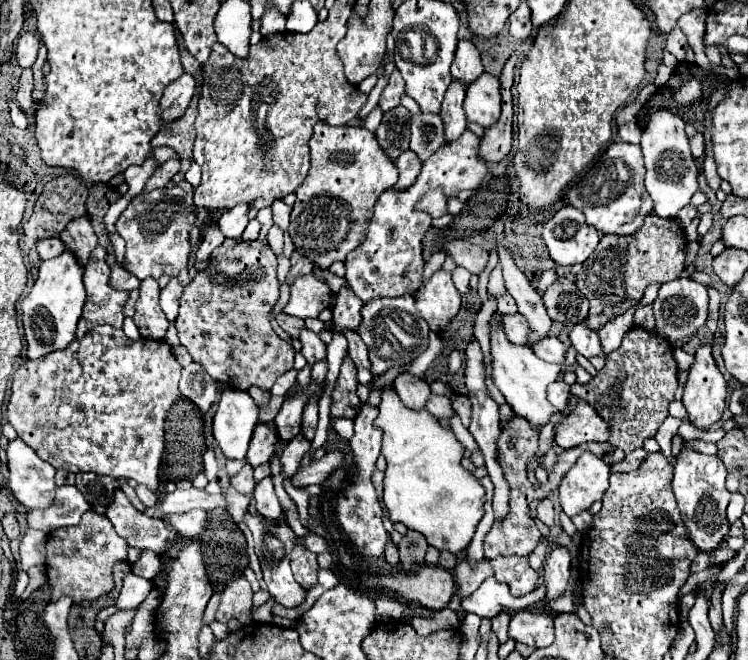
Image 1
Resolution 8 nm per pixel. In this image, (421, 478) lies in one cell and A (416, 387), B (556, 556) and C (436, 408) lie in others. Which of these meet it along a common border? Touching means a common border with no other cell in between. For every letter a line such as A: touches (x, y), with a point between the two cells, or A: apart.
A: touches (404, 404)
B: apart
C: touches (431, 414)

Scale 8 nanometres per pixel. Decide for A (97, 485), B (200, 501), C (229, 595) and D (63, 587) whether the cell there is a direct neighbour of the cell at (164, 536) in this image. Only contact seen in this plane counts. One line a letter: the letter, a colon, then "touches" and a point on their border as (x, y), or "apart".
A: touches (110, 499)
B: touches (152, 516)
C: apart
D: touches (115, 530)

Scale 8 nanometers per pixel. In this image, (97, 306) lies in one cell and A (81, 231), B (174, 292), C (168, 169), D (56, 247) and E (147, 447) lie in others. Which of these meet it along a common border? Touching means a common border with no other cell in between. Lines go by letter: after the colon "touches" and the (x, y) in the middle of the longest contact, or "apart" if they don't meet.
A: touches (89, 254)
B: apart
C: apart
D: apart
E: touches (98, 326)

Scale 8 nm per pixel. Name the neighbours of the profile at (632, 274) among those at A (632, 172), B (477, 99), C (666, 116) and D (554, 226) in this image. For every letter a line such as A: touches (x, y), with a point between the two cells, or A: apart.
A: touches (631, 233)
B: apart
C: touches (664, 217)
D: touches (593, 249)

